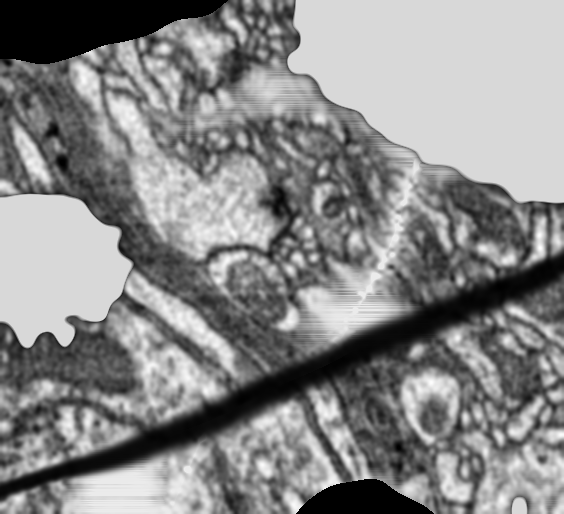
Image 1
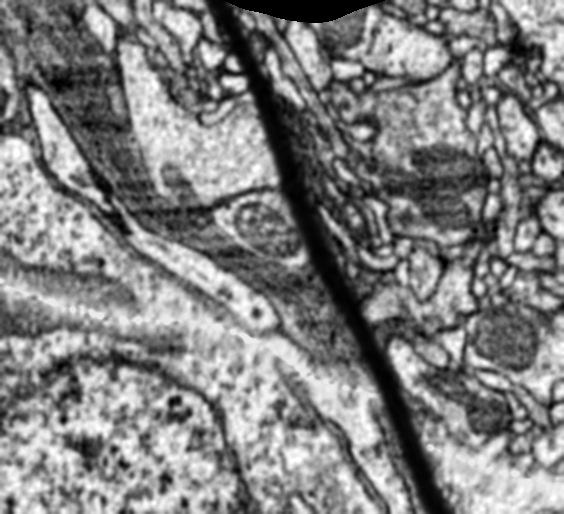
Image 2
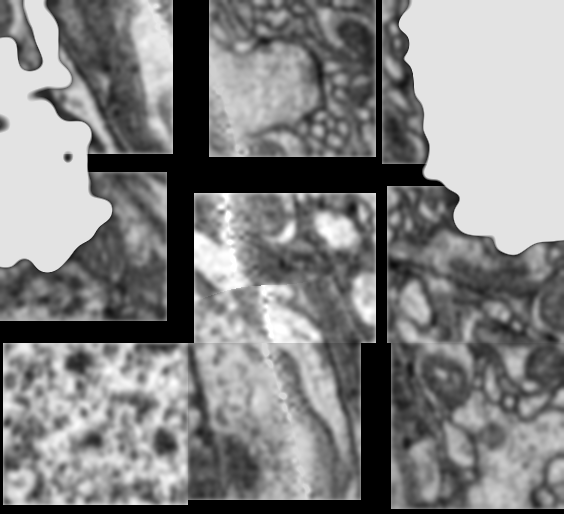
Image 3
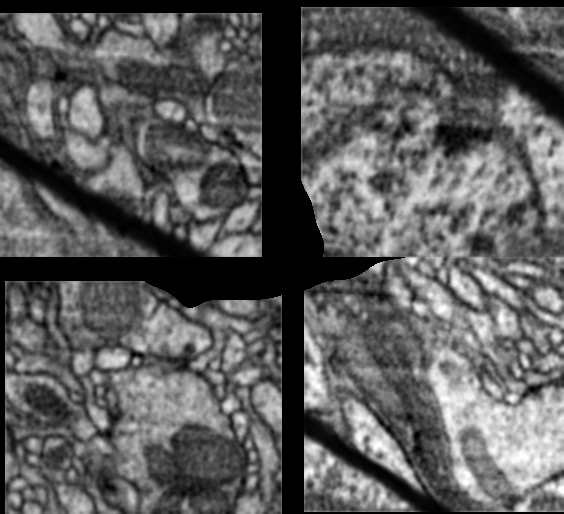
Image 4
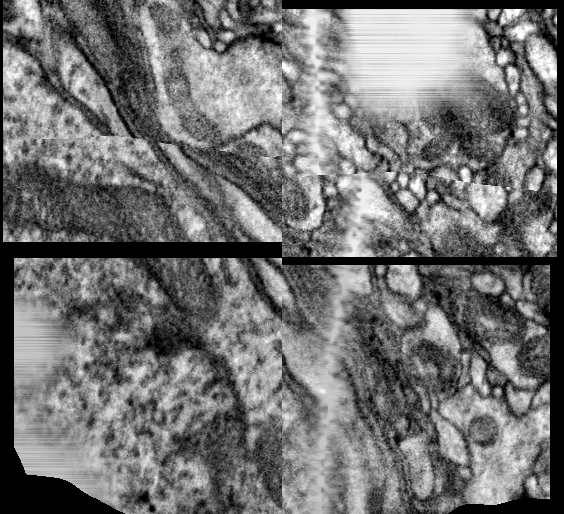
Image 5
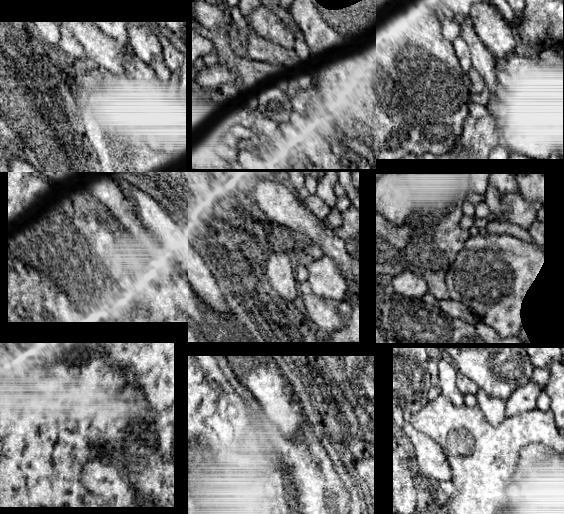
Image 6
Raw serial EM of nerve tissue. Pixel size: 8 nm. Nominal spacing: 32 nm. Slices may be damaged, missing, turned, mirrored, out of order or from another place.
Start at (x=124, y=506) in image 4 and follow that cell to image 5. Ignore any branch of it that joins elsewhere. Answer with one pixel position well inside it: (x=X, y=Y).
(x=395, y=134)

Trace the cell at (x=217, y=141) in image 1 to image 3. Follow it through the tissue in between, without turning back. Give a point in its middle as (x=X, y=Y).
(x=277, y=18)

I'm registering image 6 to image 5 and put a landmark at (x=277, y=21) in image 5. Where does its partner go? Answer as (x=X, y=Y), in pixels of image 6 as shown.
(x=224, y=82)

